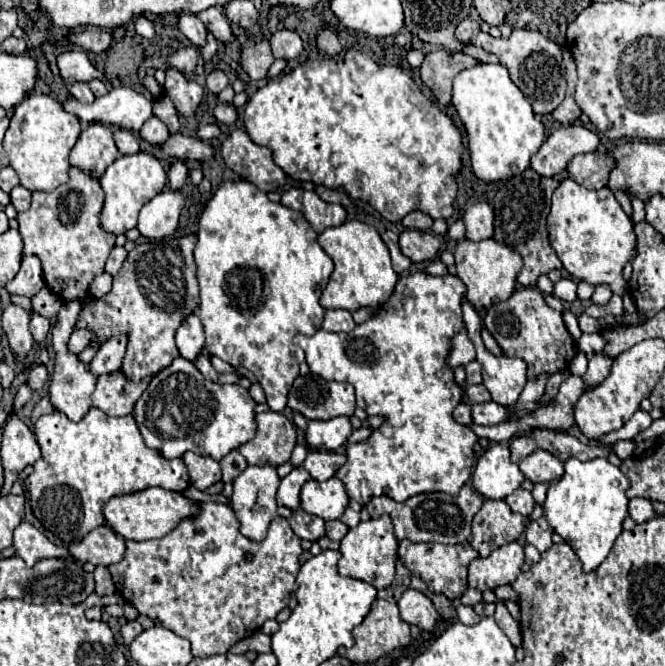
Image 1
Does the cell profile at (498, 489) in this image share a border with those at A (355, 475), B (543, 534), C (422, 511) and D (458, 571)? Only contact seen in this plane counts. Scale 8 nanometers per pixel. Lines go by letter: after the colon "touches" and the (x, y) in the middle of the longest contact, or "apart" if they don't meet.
A: touches (472, 471)
B: apart
C: touches (477, 490)
D: apart

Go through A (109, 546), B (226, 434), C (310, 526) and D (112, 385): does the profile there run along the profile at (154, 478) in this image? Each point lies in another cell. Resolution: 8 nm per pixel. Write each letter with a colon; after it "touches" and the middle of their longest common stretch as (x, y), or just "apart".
A: touches (84, 534)
B: touches (150, 446)
C: apart
D: touches (108, 414)

